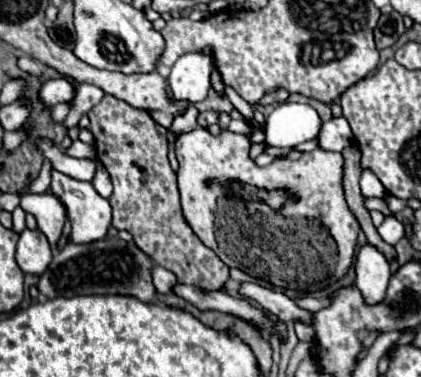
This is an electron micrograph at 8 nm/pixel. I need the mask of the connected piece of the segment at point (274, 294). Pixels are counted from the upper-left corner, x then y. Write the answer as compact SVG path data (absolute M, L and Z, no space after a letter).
M242 284L240 292L258 302L262 308L266 308L268 312L272 312L274 316L278 316L280 320L284 322L304 322L308 326L312 326L312 320L314 320L314 314L300 308L294 300L290 300L284 292L280 290L272 290L272 288L264 288L264 286L258 286L258 284Z

